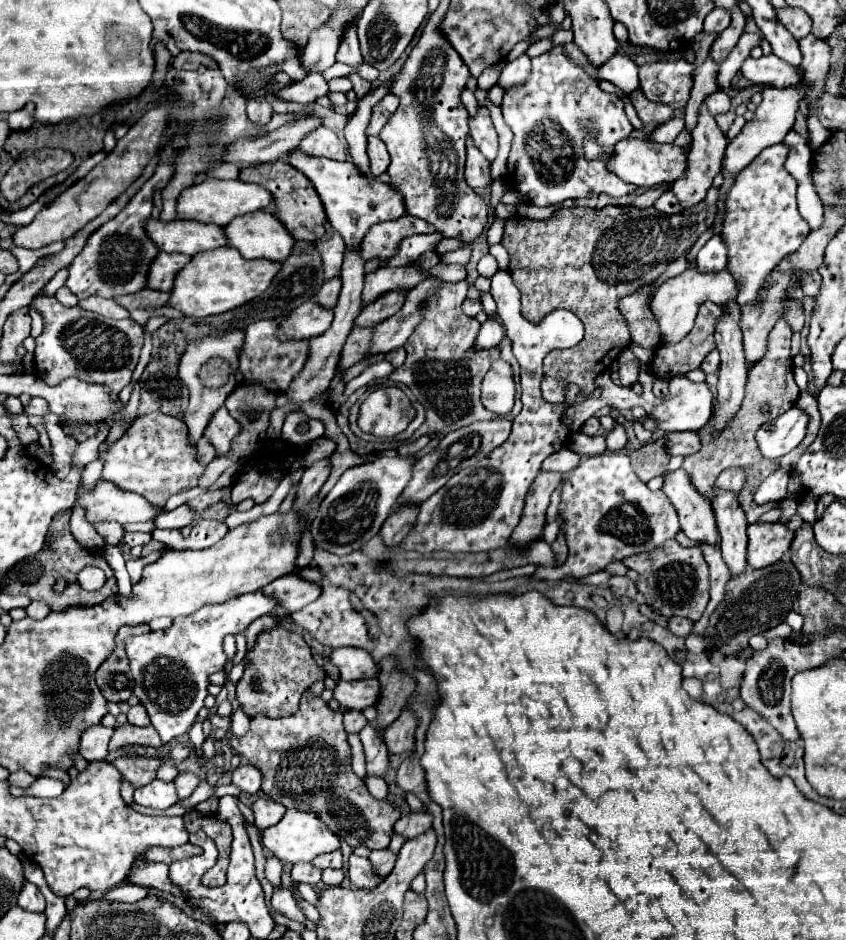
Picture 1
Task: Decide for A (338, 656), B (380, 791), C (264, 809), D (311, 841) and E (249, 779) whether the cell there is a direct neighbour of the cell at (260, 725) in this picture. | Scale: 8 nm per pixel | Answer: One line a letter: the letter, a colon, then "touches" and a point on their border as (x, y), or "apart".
A: apart
B: touches (371, 793)
C: touches (275, 801)
D: touches (318, 818)
E: touches (257, 769)

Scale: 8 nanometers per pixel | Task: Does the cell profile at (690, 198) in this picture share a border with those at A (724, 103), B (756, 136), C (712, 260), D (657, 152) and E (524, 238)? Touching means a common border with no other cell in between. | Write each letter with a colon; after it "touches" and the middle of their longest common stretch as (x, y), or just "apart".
A: touches (708, 109)
B: touches (723, 156)
C: apart
D: touches (685, 169)
E: touches (699, 202)

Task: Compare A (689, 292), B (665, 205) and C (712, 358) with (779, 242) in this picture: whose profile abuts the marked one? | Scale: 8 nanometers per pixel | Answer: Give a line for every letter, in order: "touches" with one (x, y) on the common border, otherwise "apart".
A: touches (734, 280)
B: apart
C: apart

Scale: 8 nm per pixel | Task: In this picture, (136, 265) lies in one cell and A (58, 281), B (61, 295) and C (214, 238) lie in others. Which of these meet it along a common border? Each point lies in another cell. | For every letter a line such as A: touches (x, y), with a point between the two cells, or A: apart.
A: touches (66, 277)
B: touches (72, 292)
C: touches (149, 236)

